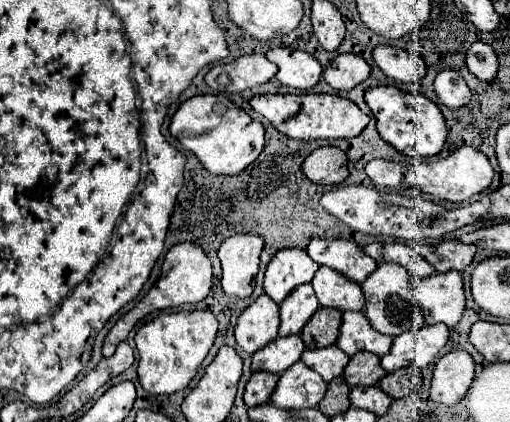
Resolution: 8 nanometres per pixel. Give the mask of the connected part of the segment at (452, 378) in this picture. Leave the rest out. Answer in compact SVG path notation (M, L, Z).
M451 351L441 357L433 369L431 399L443 405L455 405L463 399L473 381L473 359L467 351Z

